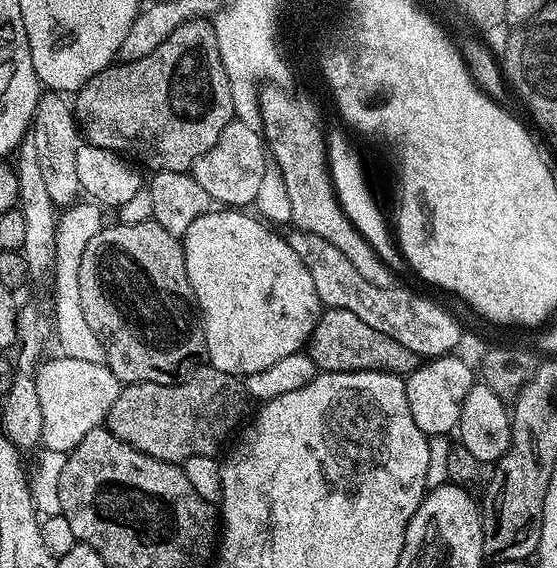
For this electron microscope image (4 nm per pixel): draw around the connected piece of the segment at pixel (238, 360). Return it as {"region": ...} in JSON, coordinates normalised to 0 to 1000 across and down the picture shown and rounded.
{"region":[[[379,368],[352,384],[330,415],[338,488],[343,491],[345,509],[350,511],[355,525],[355,548],[363,560],[364,579],[370,581],[368,630],[373,634],[375,644],[429,664],[467,657],[467,650],[481,650],[481,643],[496,643],[496,636],[544,616],[555,606],[560,579],[567,579],[567,565],[578,556],[582,546],[575,523],[567,516],[567,502],[560,495],[560,481],[553,481],[546,460],[539,460],[531,438],[524,438],[524,431],[517,431],[517,424],[504,412],[499,415],[492,408],[497,405],[490,398],[479,396],[469,384],[458,382],[454,377],[451,377],[452,380],[442,377],[449,375],[434,368]]]}

